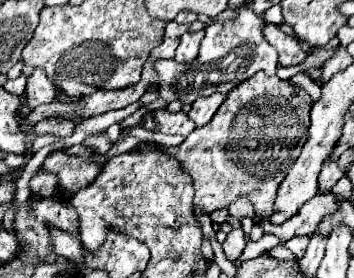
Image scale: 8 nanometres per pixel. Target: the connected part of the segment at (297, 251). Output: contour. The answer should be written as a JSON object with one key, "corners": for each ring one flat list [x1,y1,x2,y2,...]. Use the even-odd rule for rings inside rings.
{"corners":[[295,236,295,238,291,238,291,240,285,242,285,248,289,248,297,256,297,260,301,260,303,254,305,254,305,250,307,250,309,240,311,240,309,236]]}

